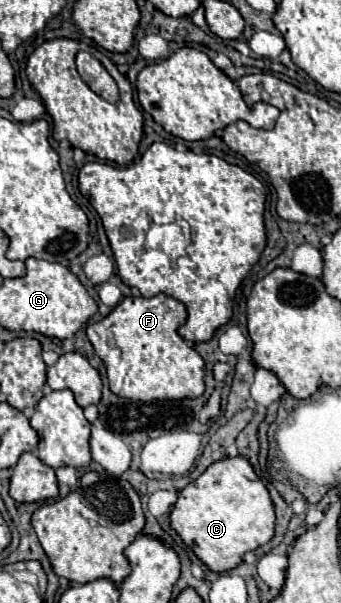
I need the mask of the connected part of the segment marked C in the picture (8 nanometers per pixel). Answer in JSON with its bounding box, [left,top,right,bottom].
[169,457,275,573]

